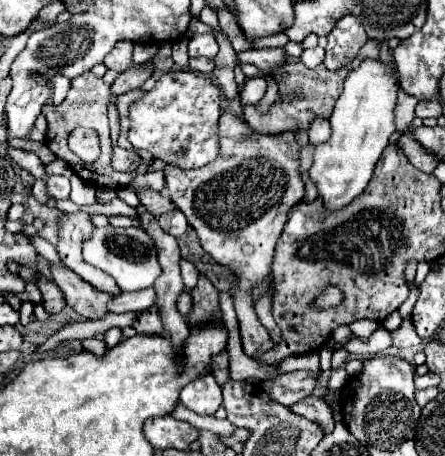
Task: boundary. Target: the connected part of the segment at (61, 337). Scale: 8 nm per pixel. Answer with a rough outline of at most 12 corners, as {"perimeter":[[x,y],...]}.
{"perimeter":[[139,312],[73,322],[37,350],[47,352],[67,340],[85,340],[113,326],[131,326]]}

